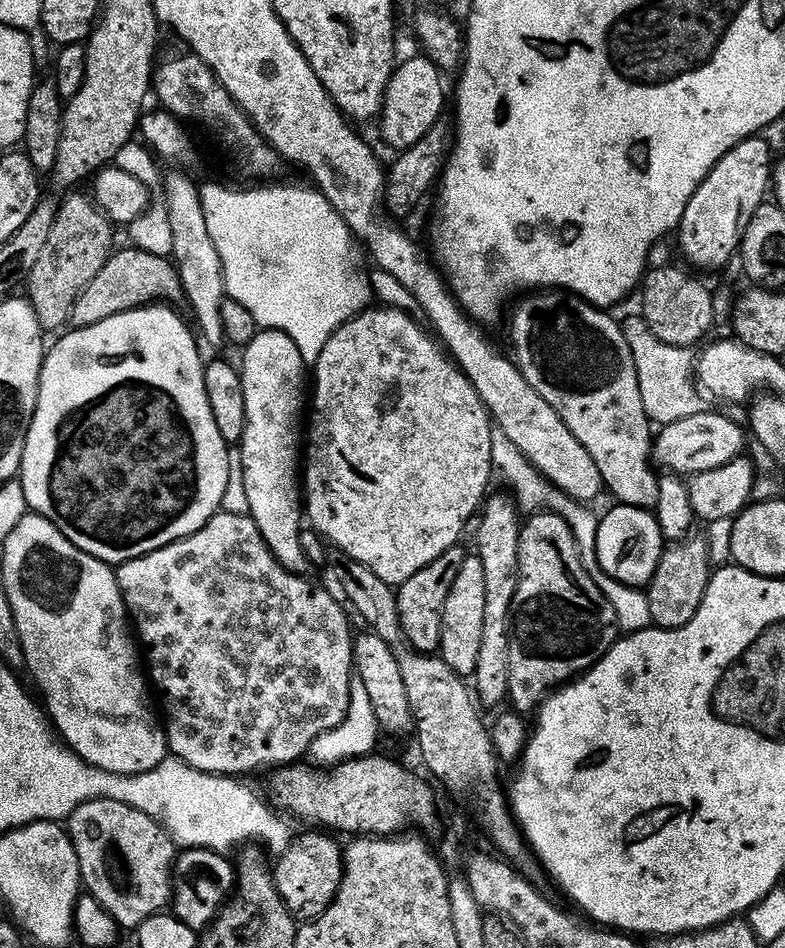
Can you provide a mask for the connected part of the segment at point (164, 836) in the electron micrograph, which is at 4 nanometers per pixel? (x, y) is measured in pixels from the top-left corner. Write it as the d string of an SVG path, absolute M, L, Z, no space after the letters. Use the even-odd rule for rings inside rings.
M87 800L66 818L66 831L78 858L78 870L83 891L92 896L120 925L121 929L136 930L143 920L163 913L172 899L172 865L178 855L177 845L167 830L150 814L117 800Z

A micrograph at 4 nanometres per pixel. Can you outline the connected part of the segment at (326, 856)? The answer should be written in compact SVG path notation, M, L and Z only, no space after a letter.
M324 830L304 831L308 832L302 833L301 836L293 835L289 839L283 852L275 857L274 863L271 865L272 881L282 898L282 902L286 904L289 911L300 922L307 922L315 916L321 916L328 909L344 873L344 857L342 855L341 841L336 841L335 838L337 839L337 837L335 835L329 834Z

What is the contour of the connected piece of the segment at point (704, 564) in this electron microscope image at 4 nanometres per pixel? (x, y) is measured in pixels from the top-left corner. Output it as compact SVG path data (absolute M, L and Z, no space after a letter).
M689 534L682 540L669 543L664 551L661 552L658 558L658 566L651 578L648 579L646 585L652 624L657 628L681 628L682 626L686 626L686 622L690 622L690 618L694 618L694 614L702 602L704 591L708 585L709 575L708 544L702 537Z

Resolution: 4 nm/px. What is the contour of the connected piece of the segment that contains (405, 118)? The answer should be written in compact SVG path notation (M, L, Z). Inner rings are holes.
M423 54L412 56L409 60L402 60L393 67L390 74L388 85L384 91L384 101L380 103L378 117L380 136L392 147L392 150L403 150L414 146L414 142L418 142L422 138L422 134L426 134L426 130L430 130L430 126L434 126L434 122L441 119L443 112L440 111L444 108L444 80L440 77L443 75L436 63Z

